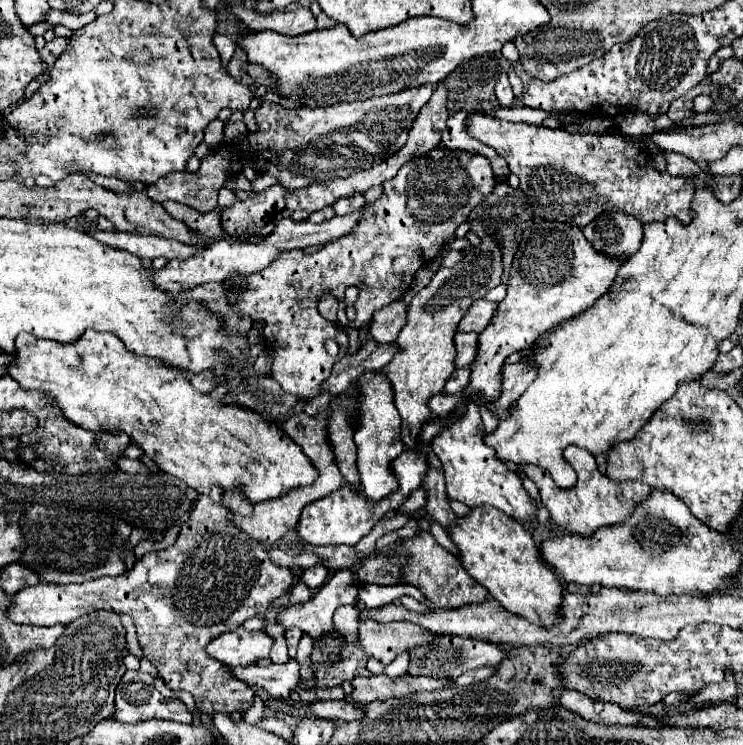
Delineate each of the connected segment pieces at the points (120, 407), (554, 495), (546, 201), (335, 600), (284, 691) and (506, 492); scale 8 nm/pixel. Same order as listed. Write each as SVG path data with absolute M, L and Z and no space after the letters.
M88 330L76 344L60 344L54 340L38 340L24 332L16 338L16 362L8 368L8 374L22 388L38 388L56 398L64 416L88 430L126 432L130 440L142 448L158 468L180 478L200 494L208 494L212 486L224 492L242 490L250 504L280 498L296 488L312 484L318 476L312 462L304 456L302 448L290 440L290 436L264 416L224 404L210 394L200 394L176 368L166 366L162 360L140 356L130 352L118 336L110 332Z
M568 446L566 452L564 452L566 460L572 464L572 468L576 470L578 474L578 484L570 490L562 490L554 484L554 480L548 476L548 472L544 472L542 468L538 466L532 466L532 464L524 464L520 466L518 470L524 472L528 478L532 478L540 490L540 498L542 498L542 504L548 508L550 512L550 518L570 530L572 534L580 534L580 536L592 536L598 528L604 528L604 526L614 526L614 524L620 524L624 520L628 520L628 516L634 512L634 508L648 498L648 494L652 492L652 488L644 482L614 482L610 480L608 476L600 474L598 472L598 466L596 466L596 460L594 456L584 450L584 448L578 448L578 446Z
M474 112L468 118L468 134L492 146L506 158L512 174L520 178L520 190L528 196L534 216L584 228L604 212L626 212L642 224L674 216L680 224L692 222L690 202L694 188L680 176L658 172L650 166L650 154L624 136L566 132L532 124L514 124Z
M346 568L346 570L340 570L340 572L336 572L336 574L316 592L316 596L310 598L308 602L282 606L280 612L278 612L278 616L276 616L276 622L278 622L282 628L286 628L286 630L292 628L292 626L296 626L296 628L300 628L302 632L310 634L312 638L320 638L322 634L326 634L328 630L332 630L332 614L334 614L334 610L336 610L338 606L342 606L342 604L354 604L354 602L356 602L356 594L358 594L356 584L358 584L358 580L356 580L356 574L354 574L354 572L348 572L348 568Z
M288 660L286 664L270 664L266 668L254 664L254 666L236 666L228 670L238 680L250 686L264 688L272 698L288 698L300 680L296 660Z
M438 392L438 396L432 396L430 404L428 404L431 412L430 420L447 417L452 413L453 406L458 406L458 402L460 402L460 406L466 406L462 416L458 420L454 420L452 424L444 426L444 430L430 440L430 446L432 446L434 454L440 458L442 468L444 468L448 498L464 502L470 508L488 504L524 524L530 524L538 514L538 506L524 490L520 476L516 472L508 470L508 466L496 458L494 448L484 444L484 424L480 418L480 406L474 404L464 394Z

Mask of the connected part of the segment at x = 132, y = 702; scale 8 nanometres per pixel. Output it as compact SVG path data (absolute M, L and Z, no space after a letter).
M124 672L116 688L114 718L128 724L138 724L152 718L192 722L192 712L178 698L164 698L152 684L152 676L144 672Z

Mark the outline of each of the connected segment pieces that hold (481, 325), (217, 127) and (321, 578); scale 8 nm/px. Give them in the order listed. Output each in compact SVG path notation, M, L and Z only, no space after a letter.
M476 300L476 302L470 306L470 310L466 312L466 316L460 320L458 332L478 332L478 334L480 334L480 332L488 326L488 322L490 322L496 306L498 306L496 302Z
M214 120L206 130L204 130L204 142L208 146L216 146L220 144L224 138L224 122L222 120Z
M314 566L314 568L306 568L304 572L302 572L302 582L308 586L308 588L312 588L312 590L316 590L316 588L320 588L324 582L326 582L326 578L328 578L328 570L324 568L324 566Z

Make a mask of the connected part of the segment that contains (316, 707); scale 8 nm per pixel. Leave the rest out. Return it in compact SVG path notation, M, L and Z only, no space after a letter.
M314 702L310 706L310 710L320 716L320 718L338 718L338 720L362 720L364 712L356 706L356 704L348 704L348 702Z

